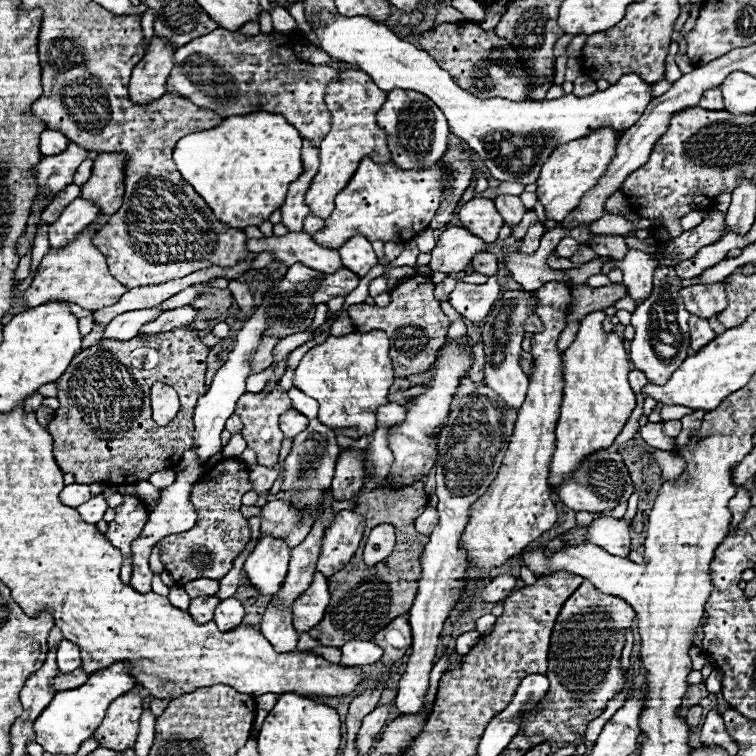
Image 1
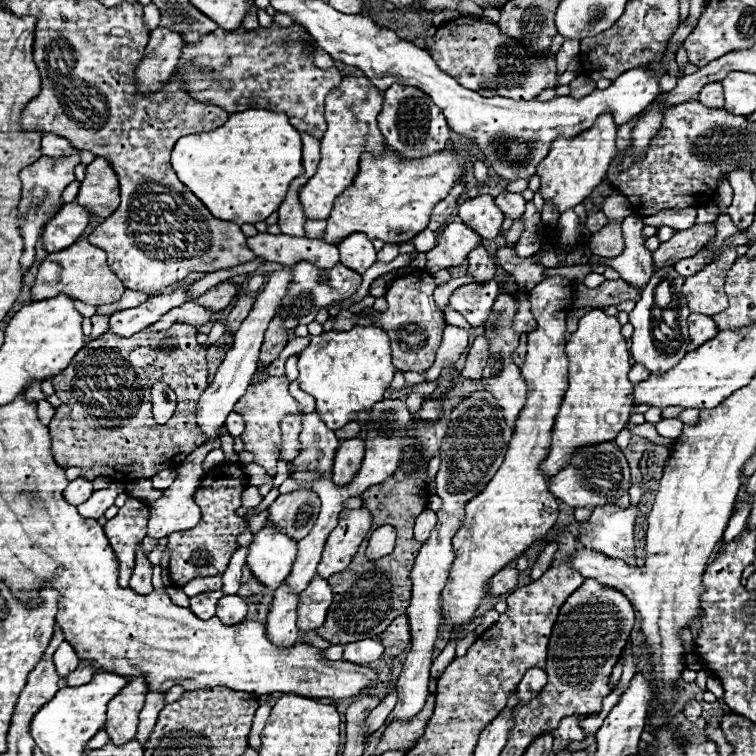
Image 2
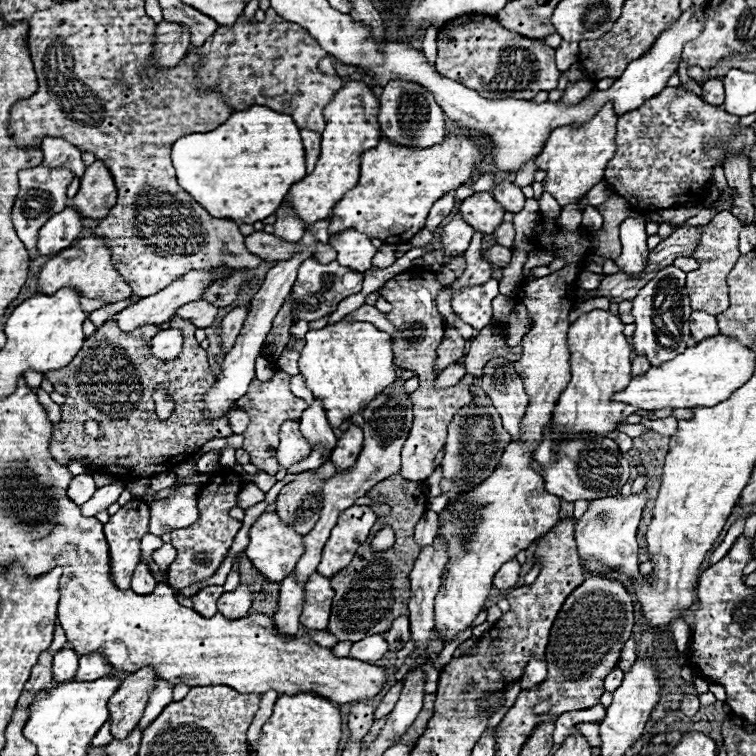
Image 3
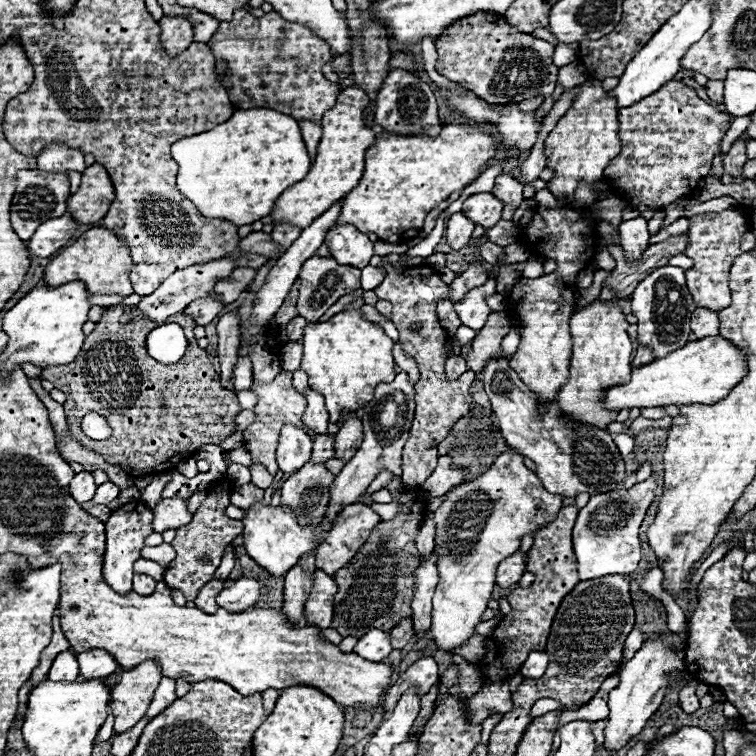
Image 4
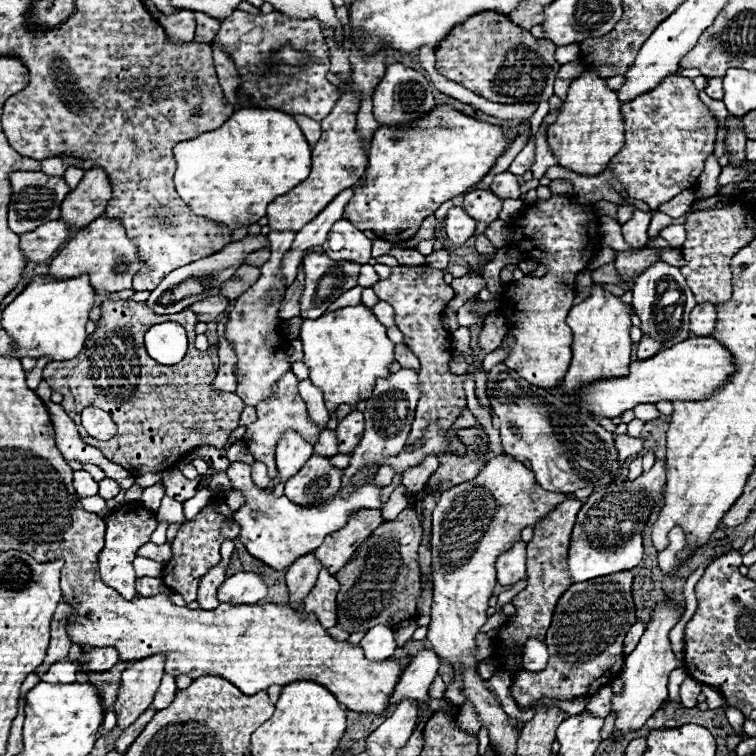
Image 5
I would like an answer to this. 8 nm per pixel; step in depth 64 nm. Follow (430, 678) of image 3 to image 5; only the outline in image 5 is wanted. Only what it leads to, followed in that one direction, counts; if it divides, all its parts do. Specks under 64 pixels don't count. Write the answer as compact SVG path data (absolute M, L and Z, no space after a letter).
M432 650L418 652L412 658L410 666L402 672L400 682L394 686L394 692L390 696L390 706L396 706L404 696L412 696L424 702L424 698L428 698L428 688L438 674L438 666L440 666L438 656Z

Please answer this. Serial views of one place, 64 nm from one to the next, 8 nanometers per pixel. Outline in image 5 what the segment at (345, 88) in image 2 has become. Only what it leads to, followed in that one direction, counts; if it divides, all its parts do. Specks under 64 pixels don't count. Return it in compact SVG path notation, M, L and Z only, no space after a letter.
M344 92L332 112L322 120L322 136L312 150L312 172L310 176L292 188L286 196L278 196L268 206L268 226L272 230L294 230L298 232L304 224L316 218L340 192L346 188L354 188L366 170L366 150L364 140L356 132L356 114L360 108L358 92Z

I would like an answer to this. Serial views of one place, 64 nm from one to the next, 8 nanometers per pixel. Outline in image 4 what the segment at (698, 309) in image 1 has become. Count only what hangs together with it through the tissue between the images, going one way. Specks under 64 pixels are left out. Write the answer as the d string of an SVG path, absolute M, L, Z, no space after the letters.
M740 210L698 214L698 216L692 216L690 222L692 222L688 230L690 246L686 250L686 256L694 260L694 266L686 270L686 284L698 308L720 312L730 304L730 288L728 288L730 266L732 266L732 260L742 254L740 240L742 240L742 234L748 232L752 224L750 224L750 218L746 218L744 212Z

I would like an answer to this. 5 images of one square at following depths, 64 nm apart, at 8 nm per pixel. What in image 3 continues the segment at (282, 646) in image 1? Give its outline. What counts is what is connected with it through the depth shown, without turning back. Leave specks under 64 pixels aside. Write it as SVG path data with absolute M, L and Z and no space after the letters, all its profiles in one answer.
M286 576L280 582L280 594L278 594L278 610L272 616L274 628L280 636L296 636L300 624L300 604L304 602L304 588L296 584L294 576Z

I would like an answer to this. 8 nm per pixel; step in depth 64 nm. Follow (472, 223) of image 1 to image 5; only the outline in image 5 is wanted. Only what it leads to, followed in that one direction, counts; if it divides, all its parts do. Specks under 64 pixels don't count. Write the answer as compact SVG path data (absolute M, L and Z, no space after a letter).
M474 190L474 192L466 194L462 208L476 222L490 224L490 222L498 220L498 214L502 210L502 200L496 194L492 194L490 190Z

